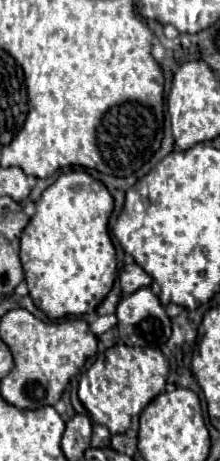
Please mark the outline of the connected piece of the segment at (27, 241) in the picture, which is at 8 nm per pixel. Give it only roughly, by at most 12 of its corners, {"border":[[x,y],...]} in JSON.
{"border":[[58,176],[20,240],[34,304],[82,316],[110,292],[114,198]]}

